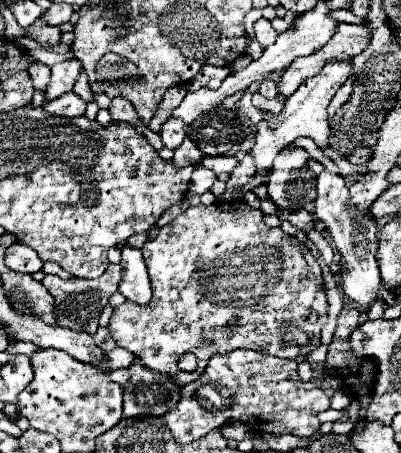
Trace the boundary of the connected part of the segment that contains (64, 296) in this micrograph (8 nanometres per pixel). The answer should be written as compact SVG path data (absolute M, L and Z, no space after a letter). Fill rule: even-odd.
M109 264L109 268L103 272L103 276L99 276L95 280L89 280L89 278L61 280L59 276L45 276L43 286L55 298L55 308L57 308L55 310L55 316L57 316L55 324L71 328L71 330L77 330L77 332L81 330L81 332L87 332L87 334L95 334L99 314L107 306L109 298L117 292L119 282L121 282L121 266L119 264Z

